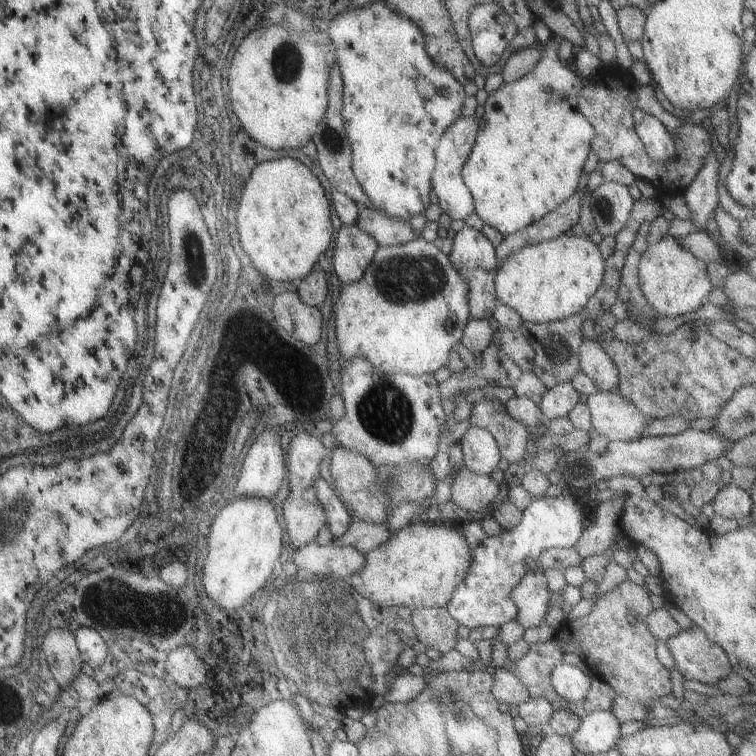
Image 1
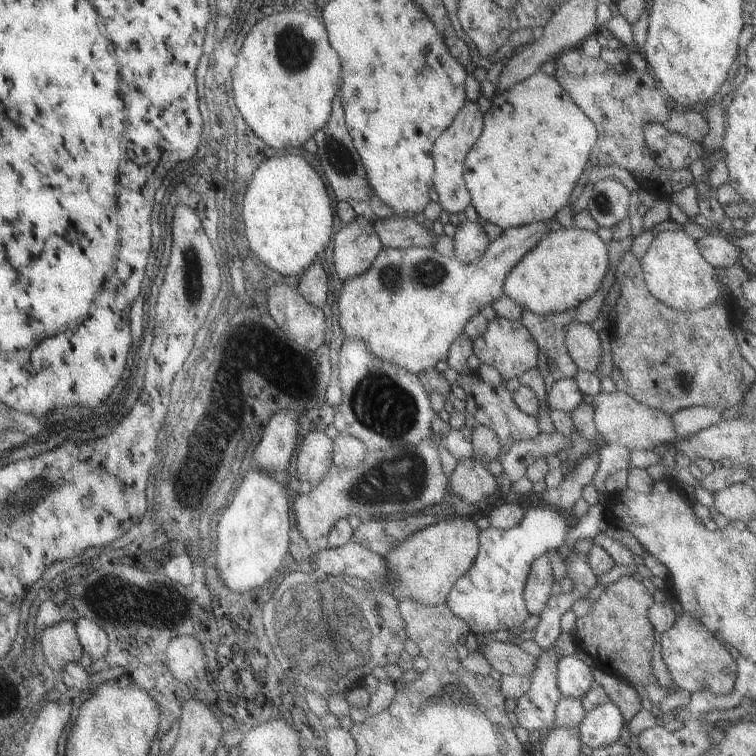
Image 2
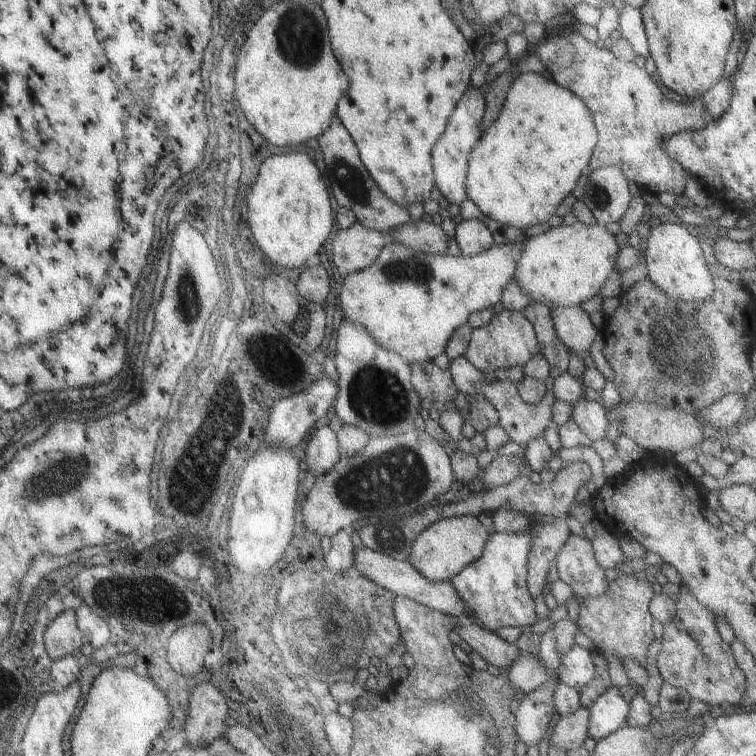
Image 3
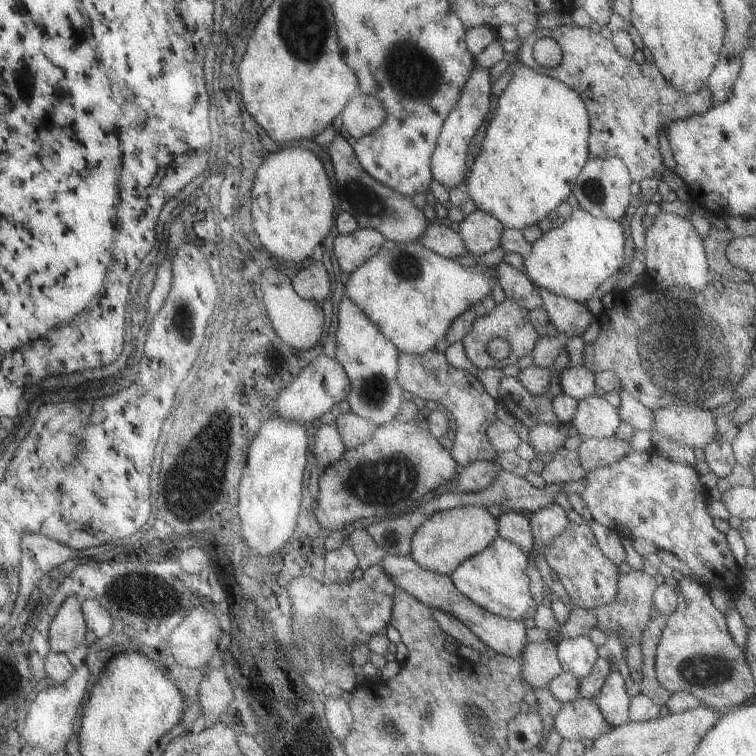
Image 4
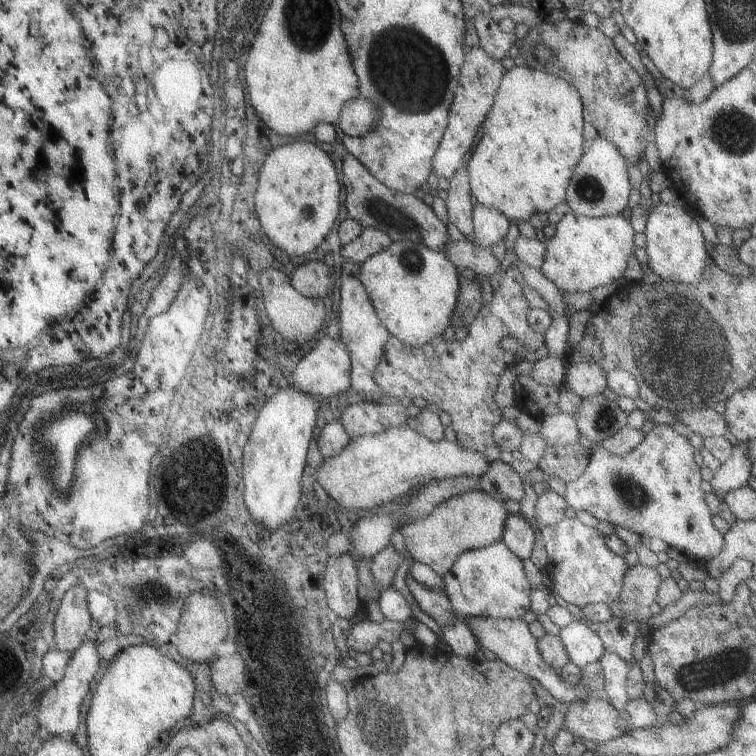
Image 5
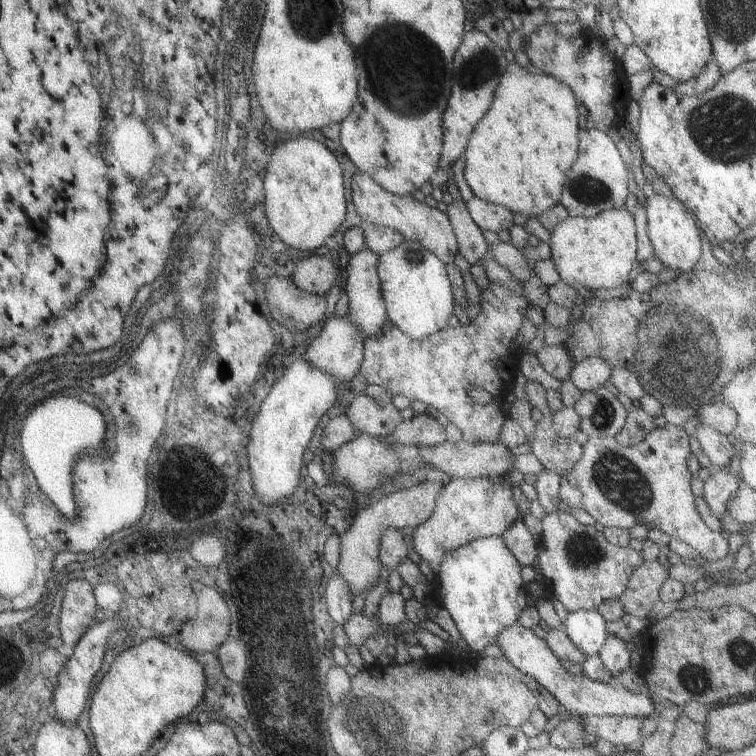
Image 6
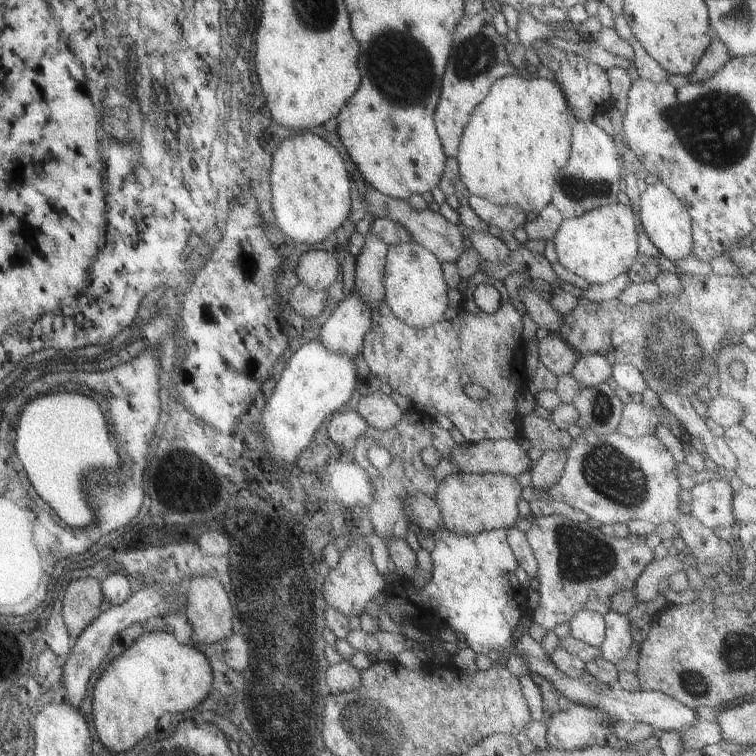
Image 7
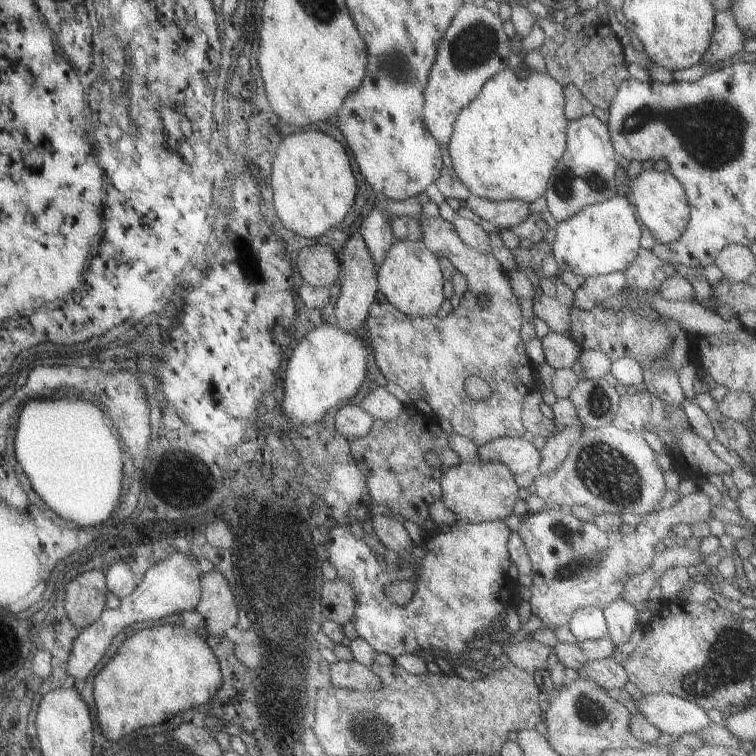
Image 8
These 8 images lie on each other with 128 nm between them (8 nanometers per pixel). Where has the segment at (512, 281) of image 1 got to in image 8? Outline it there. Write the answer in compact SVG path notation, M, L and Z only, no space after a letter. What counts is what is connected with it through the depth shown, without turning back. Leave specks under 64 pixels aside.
M611 196L604 202L585 206L573 217L556 225L555 238L550 244L550 254L557 266L558 272L568 271L575 275L598 276L615 272L622 272L628 268L636 258L640 230L636 216L633 214L629 200L625 196Z

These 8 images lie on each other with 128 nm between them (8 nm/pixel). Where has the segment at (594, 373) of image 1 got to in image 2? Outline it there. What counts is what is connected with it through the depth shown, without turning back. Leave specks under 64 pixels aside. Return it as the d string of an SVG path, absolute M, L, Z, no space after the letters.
M572 320L566 326L564 343L569 358L577 369L597 373L601 358L599 339L589 325Z

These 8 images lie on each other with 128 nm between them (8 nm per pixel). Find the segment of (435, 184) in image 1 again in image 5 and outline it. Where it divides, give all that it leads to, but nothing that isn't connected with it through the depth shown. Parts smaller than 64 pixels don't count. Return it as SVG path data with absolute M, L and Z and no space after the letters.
M478 46L465 49L458 74L458 87L455 89L448 109L446 125L438 146L430 160L431 172L437 178L448 180L460 166L461 158L470 149L469 146L471 146L471 142L475 138L475 132L477 132L479 124L485 120L485 114L487 114L487 110L491 106L491 100L493 100L503 73L504 70L500 62L485 54Z

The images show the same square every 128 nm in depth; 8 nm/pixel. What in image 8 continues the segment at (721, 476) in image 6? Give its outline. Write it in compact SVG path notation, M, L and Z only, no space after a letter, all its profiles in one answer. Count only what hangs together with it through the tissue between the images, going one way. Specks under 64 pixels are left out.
M696 488L695 492L677 499L671 508L659 508L646 515L641 515L639 523L630 534L623 534L618 530L614 533L603 532L595 526L594 522L580 521L571 512L556 506L553 509L547 507L541 512L528 513L520 519L520 526L516 534L519 536L530 562L531 586L529 586L530 596L527 602L531 614L539 619L543 627L556 626L560 628L566 625L571 614L577 609L597 607L603 610L604 606L618 598L622 586L630 577L641 573L650 566L654 555L657 554L654 551L654 546L659 540L670 535L670 526L675 523L685 523L690 526L705 524L708 520L713 519L711 510L715 507L719 508L719 505L713 504L709 496Z

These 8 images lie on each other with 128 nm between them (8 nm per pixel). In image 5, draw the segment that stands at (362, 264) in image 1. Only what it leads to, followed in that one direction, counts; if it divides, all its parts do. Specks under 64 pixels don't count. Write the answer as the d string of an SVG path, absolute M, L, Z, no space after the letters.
M362 227L351 242L339 247L339 254L344 258L344 261L351 261L360 265L370 256L387 248L391 242L388 234L385 234L382 230Z

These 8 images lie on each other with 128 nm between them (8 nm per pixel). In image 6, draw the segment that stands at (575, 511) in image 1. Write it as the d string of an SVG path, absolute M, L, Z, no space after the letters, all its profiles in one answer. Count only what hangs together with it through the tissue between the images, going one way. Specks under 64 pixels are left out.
M501 537L478 538L453 550L448 550L441 559L433 580L437 587L435 600L446 607L460 637L471 650L481 653L486 644L494 644L495 635L517 621L521 610L527 607L526 582L521 578L521 565L507 550Z

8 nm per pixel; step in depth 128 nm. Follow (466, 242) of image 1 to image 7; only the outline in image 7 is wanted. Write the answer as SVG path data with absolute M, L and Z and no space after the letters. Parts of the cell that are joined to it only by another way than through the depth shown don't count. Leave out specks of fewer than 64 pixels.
M468 194L468 206L473 214L489 226L495 226L501 231L513 231L526 221L525 211L515 205L496 205L484 198Z

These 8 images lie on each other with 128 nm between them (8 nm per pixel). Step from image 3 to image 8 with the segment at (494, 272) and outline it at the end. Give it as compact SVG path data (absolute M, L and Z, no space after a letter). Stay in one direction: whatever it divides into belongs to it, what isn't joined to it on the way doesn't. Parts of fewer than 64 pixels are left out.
M394 240L376 268L377 291L402 314L423 317L435 314L443 304L443 276L435 254L421 240Z

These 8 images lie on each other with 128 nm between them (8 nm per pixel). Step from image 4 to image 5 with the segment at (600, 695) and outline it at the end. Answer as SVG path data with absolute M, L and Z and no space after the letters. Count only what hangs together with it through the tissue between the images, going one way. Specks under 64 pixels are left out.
M605 651L601 653L597 661L601 665L604 678L601 690L606 697L604 700L607 700L616 711L625 711L629 698L624 686L629 665Z

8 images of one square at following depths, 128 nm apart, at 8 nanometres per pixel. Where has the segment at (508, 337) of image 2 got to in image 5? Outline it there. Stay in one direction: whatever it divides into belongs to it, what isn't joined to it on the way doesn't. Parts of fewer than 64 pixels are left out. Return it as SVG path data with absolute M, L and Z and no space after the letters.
M509 253L497 290L492 292L489 304L481 305L463 340L444 342L439 336L429 344L411 348L389 335L373 375L374 383L391 400L420 396L428 403L433 402L449 415L456 443L463 449L482 453L491 461L499 460L500 450L493 442L492 428L502 419L500 408L492 396L501 371L517 362L516 354L501 349L499 342L503 336L516 338L520 354L538 349L543 344L543 334L535 332L527 324L528 306L521 294L524 283L513 263L515 260L517 258Z

